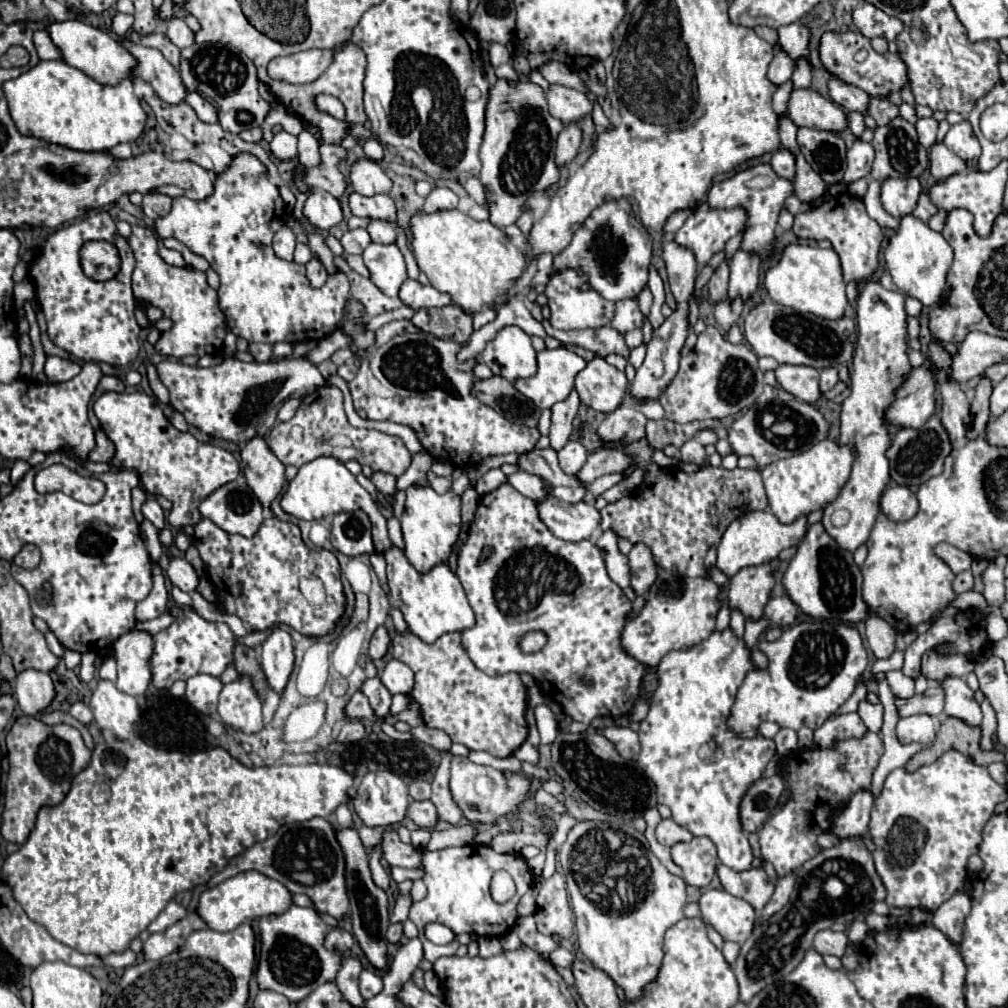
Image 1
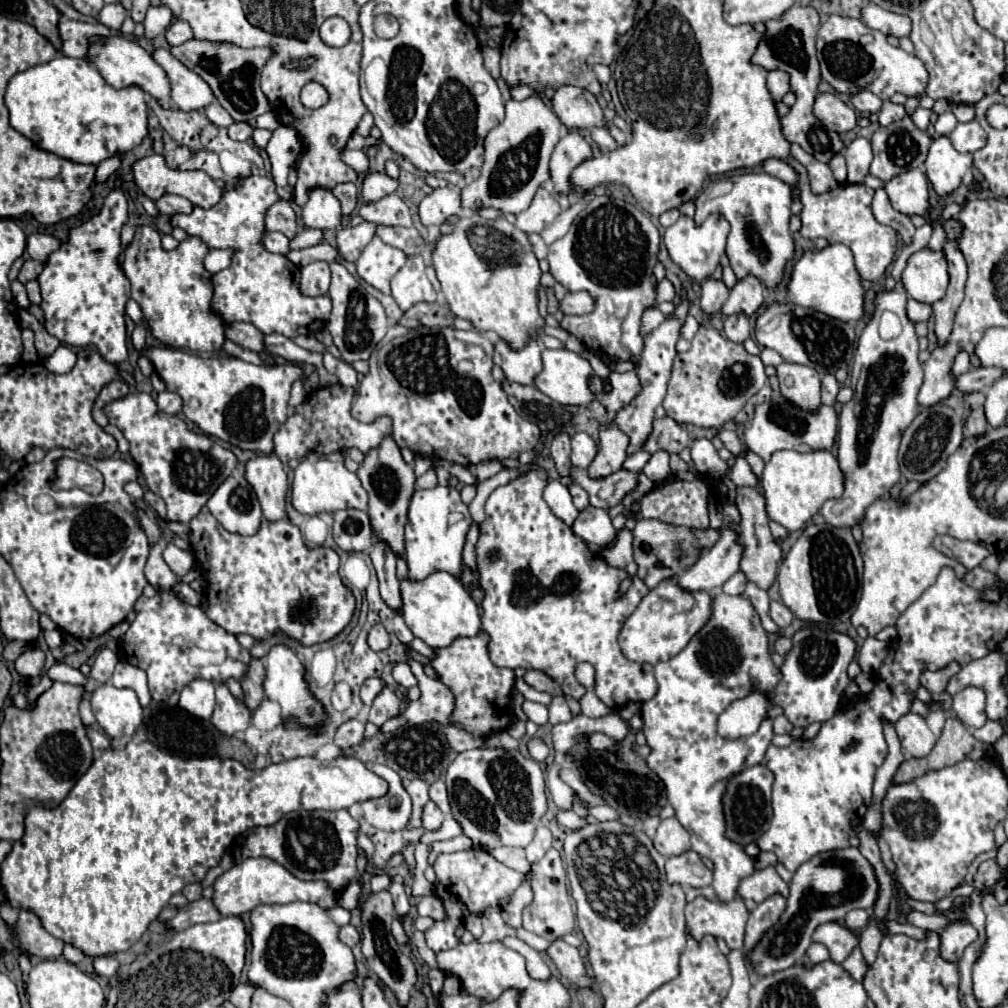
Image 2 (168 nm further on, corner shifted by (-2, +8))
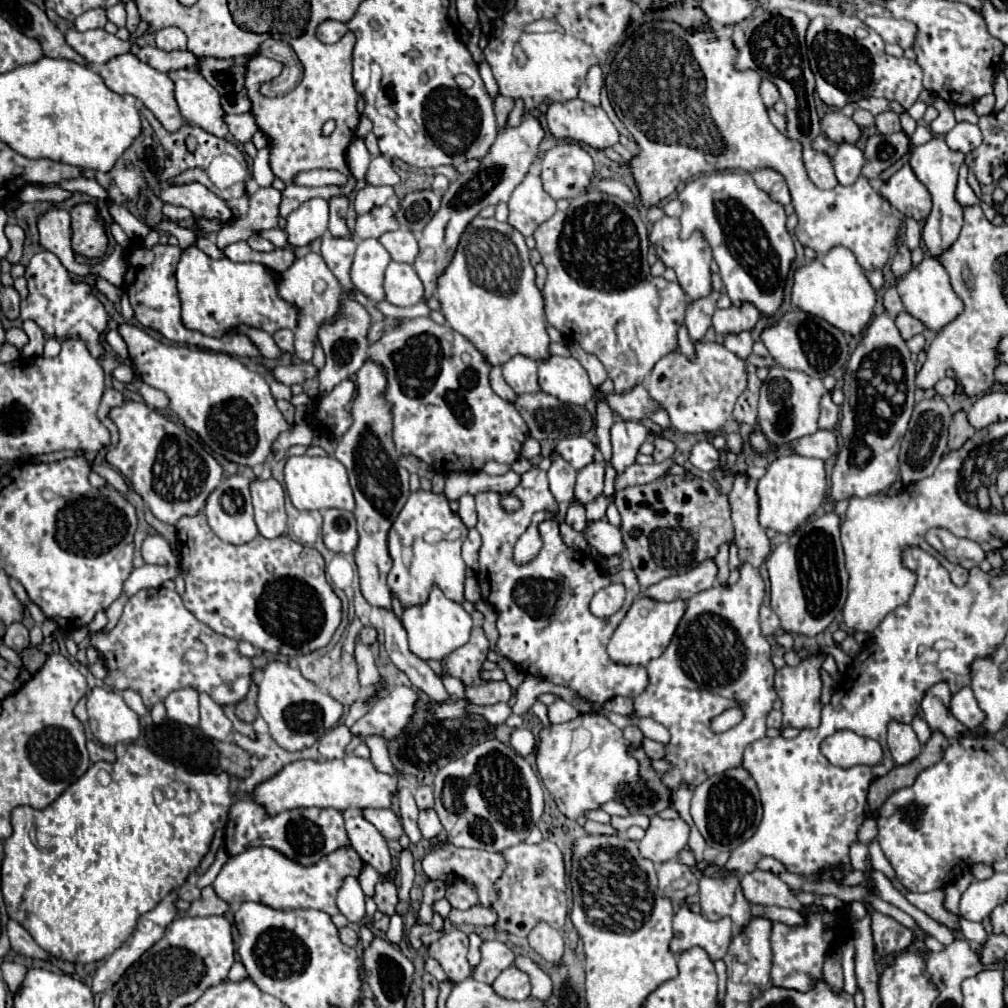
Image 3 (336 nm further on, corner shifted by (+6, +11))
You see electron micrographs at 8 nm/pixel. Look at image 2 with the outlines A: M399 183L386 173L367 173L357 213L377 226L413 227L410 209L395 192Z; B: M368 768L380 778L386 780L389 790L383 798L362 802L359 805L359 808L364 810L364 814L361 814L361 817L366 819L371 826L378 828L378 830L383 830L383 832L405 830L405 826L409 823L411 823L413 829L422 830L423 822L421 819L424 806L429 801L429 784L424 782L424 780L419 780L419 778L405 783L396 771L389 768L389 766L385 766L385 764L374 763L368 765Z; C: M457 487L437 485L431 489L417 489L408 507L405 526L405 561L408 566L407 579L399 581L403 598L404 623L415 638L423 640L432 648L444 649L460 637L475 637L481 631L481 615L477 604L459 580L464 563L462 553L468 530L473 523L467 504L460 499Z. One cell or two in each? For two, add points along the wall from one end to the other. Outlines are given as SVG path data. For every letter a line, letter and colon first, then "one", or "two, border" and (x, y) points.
A: two, border (394, 193), (390, 193), (377, 201), (362, 203)
B: two, border (405, 783), (404, 788), (411, 801), (409, 822)
C: two, border (458, 578), (447, 571), (439, 570), (430, 573), (420, 580), (407, 579)

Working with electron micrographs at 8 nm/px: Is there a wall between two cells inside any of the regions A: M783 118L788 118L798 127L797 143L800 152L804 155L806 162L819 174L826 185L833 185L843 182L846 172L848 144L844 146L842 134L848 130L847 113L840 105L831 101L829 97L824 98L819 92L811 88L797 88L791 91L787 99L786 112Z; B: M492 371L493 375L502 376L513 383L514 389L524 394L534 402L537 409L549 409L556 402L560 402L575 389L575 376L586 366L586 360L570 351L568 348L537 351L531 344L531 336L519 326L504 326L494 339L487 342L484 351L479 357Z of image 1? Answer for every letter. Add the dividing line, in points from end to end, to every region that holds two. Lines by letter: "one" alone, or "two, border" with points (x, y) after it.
A: two, border (798, 127), (807, 126), (816, 129), (826, 129), (841, 134)
B: two, border (537, 351), (536, 369), (533, 374), (528, 377), (519, 377), (512, 382)

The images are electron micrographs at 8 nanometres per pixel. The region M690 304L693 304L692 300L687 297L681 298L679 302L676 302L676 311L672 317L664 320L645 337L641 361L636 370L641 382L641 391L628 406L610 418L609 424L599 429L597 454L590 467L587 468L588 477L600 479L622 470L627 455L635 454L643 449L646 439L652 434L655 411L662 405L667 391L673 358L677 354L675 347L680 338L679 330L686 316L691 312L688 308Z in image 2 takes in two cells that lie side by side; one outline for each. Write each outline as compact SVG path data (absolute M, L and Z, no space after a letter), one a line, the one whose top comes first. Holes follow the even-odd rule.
M687 297L681 298L679 302L676 302L676 311L674 311L672 317L664 320L658 327L647 334L641 361L636 370L641 382L641 391L628 406L625 406L610 418L610 422L629 438L627 455L635 454L640 449L643 449L646 439L652 434L655 411L656 408L662 405L667 391L673 358L677 354L675 347L680 338L679 330L686 316L691 312L691 309L688 308L690 304L693 304L692 300Z
M611 422L601 426L597 454L590 467L587 468L588 477L600 479L622 470L627 458L628 444L628 436Z

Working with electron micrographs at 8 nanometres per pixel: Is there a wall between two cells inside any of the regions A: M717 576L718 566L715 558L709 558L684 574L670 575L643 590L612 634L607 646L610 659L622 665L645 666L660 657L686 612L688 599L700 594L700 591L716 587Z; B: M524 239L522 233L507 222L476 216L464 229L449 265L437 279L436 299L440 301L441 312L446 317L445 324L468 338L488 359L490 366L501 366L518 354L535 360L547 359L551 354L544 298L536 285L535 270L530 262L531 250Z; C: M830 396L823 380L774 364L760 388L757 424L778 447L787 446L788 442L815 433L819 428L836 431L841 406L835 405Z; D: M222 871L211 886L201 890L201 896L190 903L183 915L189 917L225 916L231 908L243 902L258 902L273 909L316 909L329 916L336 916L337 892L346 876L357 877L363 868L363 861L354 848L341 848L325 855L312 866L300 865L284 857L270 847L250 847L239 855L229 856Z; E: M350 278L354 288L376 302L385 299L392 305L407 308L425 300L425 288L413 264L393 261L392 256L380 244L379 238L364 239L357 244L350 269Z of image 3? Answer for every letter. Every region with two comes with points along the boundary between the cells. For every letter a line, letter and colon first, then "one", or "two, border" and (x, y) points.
A: two, border (642, 593), (655, 600), (667, 601), (681, 598), (686, 602)
B: one
C: two, border (827, 392), (820, 398), (818, 404), (817, 425), (819, 427)
D: two, border (212, 886), (213, 890), (231, 907)
E: two, border (392, 259), (384, 271), (382, 281), (385, 298)

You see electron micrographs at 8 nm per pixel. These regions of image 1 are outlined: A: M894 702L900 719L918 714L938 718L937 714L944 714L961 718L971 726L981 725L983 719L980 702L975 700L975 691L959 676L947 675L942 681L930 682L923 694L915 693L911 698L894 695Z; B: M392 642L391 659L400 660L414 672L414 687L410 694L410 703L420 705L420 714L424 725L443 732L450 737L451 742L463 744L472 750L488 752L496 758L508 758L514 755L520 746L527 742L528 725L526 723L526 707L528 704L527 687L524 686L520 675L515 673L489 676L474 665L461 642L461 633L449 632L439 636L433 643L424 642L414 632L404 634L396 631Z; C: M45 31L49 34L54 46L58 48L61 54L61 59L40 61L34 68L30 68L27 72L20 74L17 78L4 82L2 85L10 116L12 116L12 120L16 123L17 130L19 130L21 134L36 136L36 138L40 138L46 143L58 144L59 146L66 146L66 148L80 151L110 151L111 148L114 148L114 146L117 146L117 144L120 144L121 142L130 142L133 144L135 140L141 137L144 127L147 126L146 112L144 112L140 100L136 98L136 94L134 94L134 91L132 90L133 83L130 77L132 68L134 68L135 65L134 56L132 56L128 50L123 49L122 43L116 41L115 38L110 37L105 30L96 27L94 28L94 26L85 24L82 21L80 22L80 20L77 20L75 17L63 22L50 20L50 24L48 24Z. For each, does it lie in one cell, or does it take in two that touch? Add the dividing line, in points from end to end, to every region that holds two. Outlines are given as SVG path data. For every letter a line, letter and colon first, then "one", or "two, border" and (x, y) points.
A: two, border (938, 682), (944, 696), (942, 702), (943, 713)
B: one
C: two, border (61, 59), (69, 65), (81, 69), (101, 83), (113, 84), (124, 77), (129, 78)

